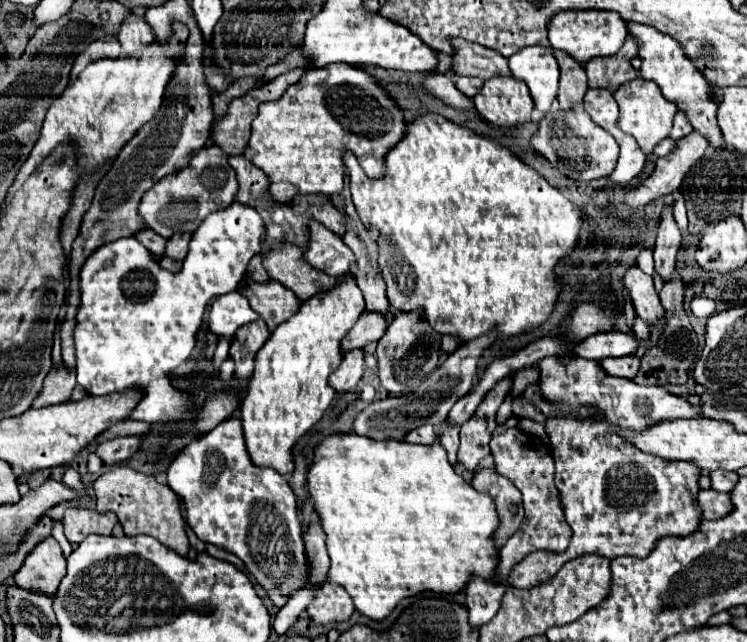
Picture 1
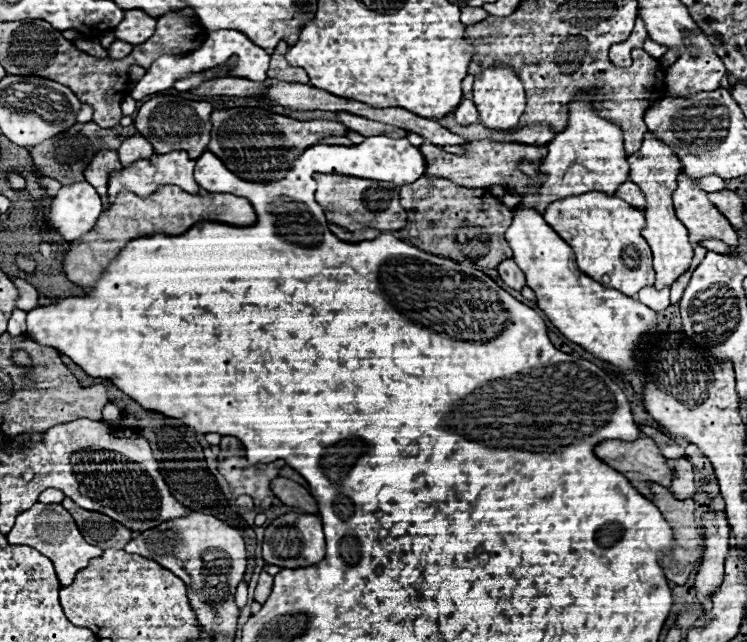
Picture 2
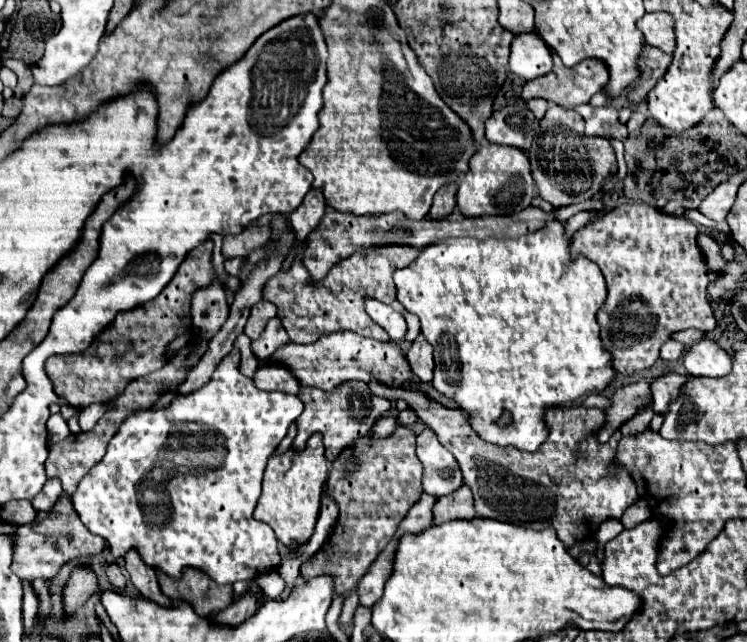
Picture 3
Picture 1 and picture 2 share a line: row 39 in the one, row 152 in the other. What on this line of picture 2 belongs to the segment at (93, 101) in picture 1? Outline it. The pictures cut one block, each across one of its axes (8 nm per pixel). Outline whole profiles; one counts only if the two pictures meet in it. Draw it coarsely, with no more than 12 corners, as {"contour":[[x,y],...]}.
{"contour":[[184,150],[138,160],[108,182],[108,200],[128,190],[150,196],[172,184],[198,194]]}

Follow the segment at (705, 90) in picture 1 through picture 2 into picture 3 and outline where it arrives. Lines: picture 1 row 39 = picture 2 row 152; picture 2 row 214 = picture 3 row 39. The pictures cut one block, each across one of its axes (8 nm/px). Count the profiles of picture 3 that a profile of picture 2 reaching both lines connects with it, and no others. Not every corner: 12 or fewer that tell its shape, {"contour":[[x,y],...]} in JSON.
{"contour":[[664,12],[644,14],[638,28],[648,46],[672,54],[674,18]]}

